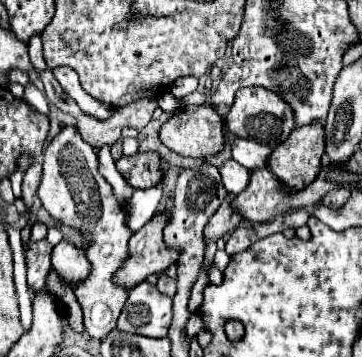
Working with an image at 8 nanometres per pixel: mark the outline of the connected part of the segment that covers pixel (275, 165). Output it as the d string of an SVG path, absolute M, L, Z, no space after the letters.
M309 123L305 127L293 129L293 133L279 143L279 147L273 151L269 159L269 169L291 189L301 189L307 187L319 173L321 169L321 157L325 153L325 129L323 123Z

